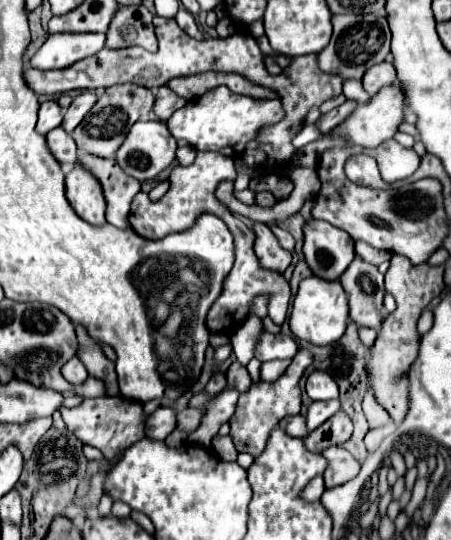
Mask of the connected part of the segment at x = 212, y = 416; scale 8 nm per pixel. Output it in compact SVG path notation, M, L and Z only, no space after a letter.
M225 388L215 398L205 396L205 392L193 396L188 406L199 406L203 410L203 422L193 430L187 438L187 442L197 442L201 446L211 446L211 438L219 432L221 424L227 422L227 418L233 416L235 402L239 398L239 392L233 388Z

